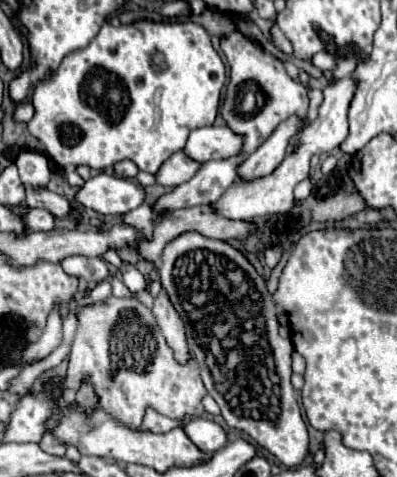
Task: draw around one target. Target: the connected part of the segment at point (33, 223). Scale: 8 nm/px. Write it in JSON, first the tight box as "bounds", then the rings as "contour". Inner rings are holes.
{"bounds":[19,210,55,238],"contour":[[[31,210],[25,216],[25,228],[19,234],[19,238],[25,238],[27,234],[33,234],[33,232],[49,232],[53,230],[53,222],[55,218],[47,210]]]}

